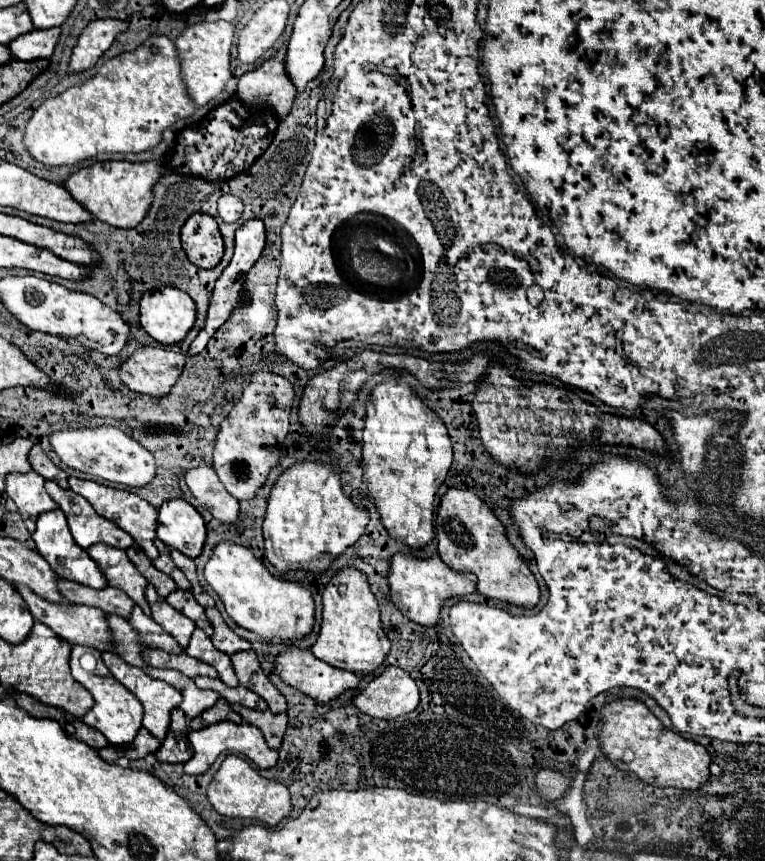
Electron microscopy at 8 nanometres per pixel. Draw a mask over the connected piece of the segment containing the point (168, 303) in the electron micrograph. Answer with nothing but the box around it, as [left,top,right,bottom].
[140,288,196,346]

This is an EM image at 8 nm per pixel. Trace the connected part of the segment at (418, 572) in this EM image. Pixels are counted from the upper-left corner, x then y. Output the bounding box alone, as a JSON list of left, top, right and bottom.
[388,554,476,628]

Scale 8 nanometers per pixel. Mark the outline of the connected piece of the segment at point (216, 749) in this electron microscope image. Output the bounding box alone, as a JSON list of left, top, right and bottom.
[184,724,278,774]

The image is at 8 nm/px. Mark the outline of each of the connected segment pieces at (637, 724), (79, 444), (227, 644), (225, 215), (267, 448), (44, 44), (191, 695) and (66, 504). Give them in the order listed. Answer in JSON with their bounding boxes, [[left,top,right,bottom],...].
[[598,698,710,790],[50,426,156,488],[206,608,252,654],[218,194,244,222],[214,372,294,500],[10,28,60,60],[144,668,218,718],[46,480,134,550]]

